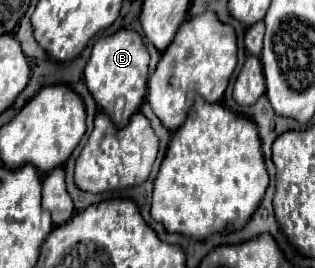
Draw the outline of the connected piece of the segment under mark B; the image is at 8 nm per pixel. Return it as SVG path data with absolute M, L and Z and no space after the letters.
M121 29L115 35L103 37L93 45L91 57L85 67L85 83L97 105L109 115L112 123L121 129L129 117L141 107L147 93L149 79L149 53L137 31Z

